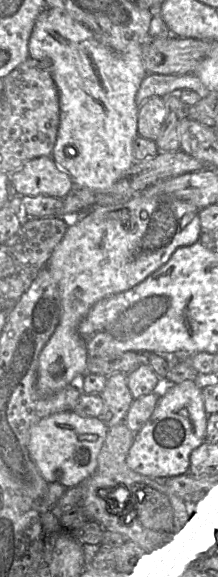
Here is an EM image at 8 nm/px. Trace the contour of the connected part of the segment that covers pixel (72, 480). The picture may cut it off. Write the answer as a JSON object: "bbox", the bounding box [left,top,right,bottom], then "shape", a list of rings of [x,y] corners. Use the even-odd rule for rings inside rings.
{"bbox":[29,411,110,488],"shape":[[[63,411],[41,419],[30,430],[29,453],[44,479],[67,488],[76,487],[96,472],[99,455],[110,428],[104,421]]]}

